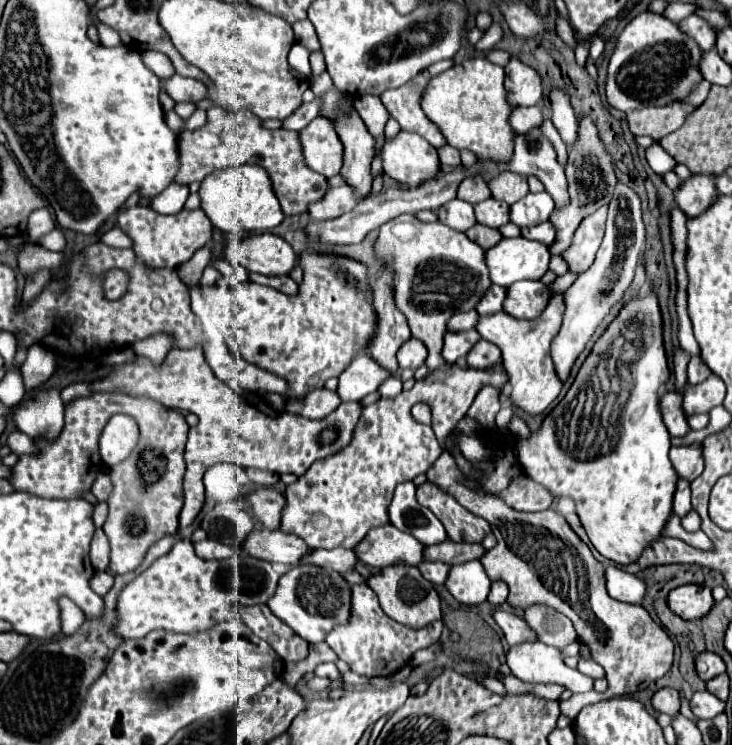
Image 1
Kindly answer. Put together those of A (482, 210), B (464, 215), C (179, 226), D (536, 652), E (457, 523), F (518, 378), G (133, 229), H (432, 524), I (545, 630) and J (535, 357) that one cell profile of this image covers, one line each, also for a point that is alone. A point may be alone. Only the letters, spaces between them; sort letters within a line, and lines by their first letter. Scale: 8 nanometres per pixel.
A
B
C G
D
E
F J
H
I

